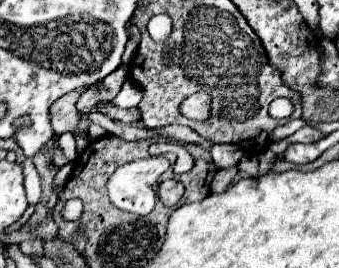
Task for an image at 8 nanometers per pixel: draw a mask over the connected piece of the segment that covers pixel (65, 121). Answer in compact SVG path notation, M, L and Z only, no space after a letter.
M76 88L68 94L64 94L62 98L58 98L52 108L52 128L54 128L54 136L60 136L62 132L72 132L78 134L78 122L80 122L80 114L76 110L76 102L82 96L86 88Z

